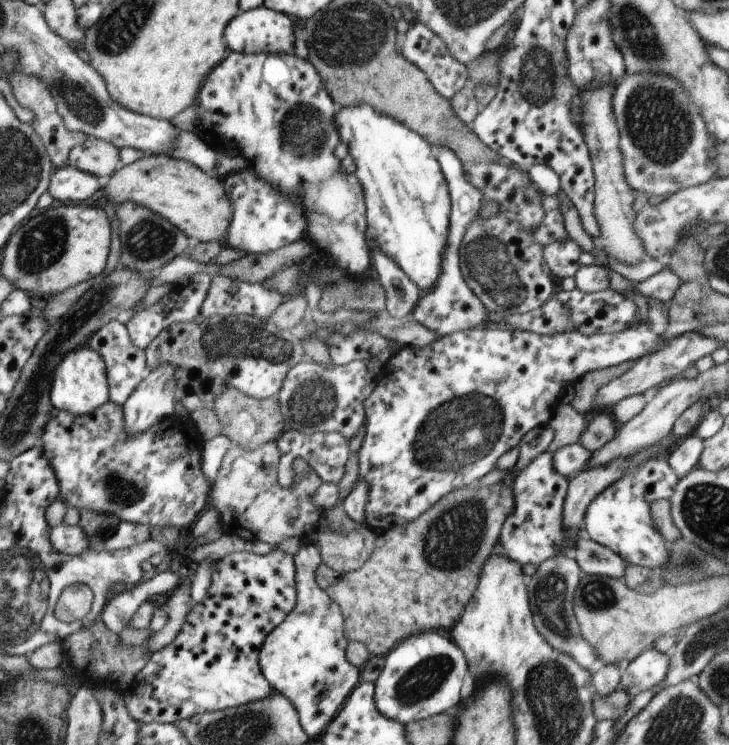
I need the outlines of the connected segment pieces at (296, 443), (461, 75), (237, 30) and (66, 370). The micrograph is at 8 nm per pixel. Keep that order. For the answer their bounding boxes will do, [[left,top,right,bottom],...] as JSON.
[[275,429,350,487],[399,21,469,99],[226,5,296,54],[50,345,110,416]]

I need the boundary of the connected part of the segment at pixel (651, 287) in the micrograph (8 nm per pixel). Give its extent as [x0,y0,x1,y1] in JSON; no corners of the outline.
[634,268,681,303]

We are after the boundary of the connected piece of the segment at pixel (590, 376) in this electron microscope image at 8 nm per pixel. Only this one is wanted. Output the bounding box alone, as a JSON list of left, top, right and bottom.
[570,359,637,415]

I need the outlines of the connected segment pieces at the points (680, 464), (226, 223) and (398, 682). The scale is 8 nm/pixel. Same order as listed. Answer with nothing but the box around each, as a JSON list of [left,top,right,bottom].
[[666,432,704,479],[103,156,235,243],[374,631,468,725]]

